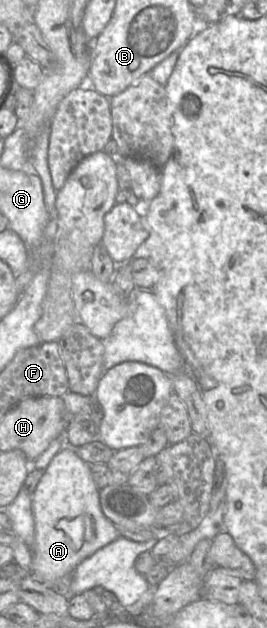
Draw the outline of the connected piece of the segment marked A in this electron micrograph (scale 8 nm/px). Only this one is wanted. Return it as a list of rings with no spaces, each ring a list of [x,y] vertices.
[[[68,445],[53,457],[44,470],[32,494],[35,522],[32,574],[40,582],[57,585],[84,559],[120,537],[119,528],[102,511],[99,490],[90,465]]]

